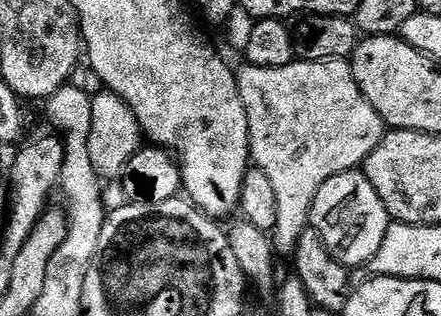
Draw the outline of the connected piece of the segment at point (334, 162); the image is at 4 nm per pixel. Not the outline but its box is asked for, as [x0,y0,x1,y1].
[236,59,387,254]

